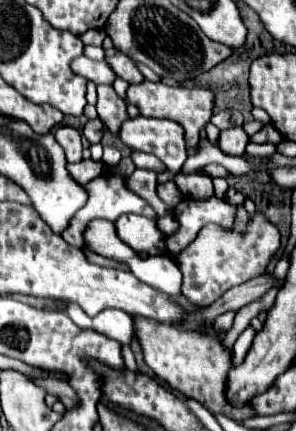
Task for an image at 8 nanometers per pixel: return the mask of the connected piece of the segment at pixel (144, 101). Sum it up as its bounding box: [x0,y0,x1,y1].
[127,82,213,142]

